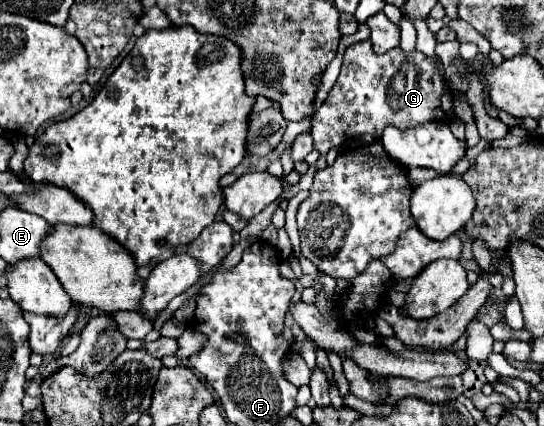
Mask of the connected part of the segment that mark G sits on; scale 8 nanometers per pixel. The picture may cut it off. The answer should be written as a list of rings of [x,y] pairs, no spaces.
[[[369,39],[353,43],[345,51],[343,67],[335,85],[315,113],[309,131],[313,145],[325,157],[329,149],[345,143],[347,135],[369,133],[379,139],[387,125],[409,129],[427,123],[429,119],[451,121],[453,105],[447,103],[447,93],[449,89],[435,69],[435,59],[419,51],[405,53],[401,49],[377,55],[371,49]]]

